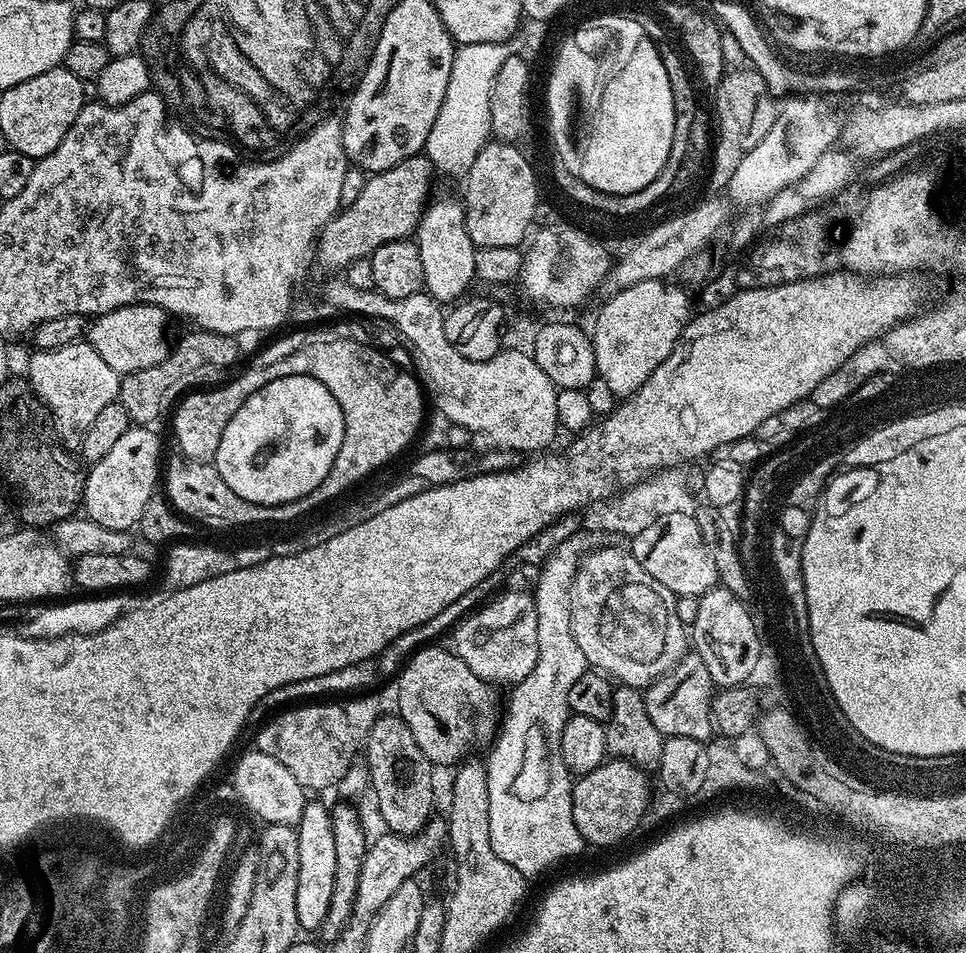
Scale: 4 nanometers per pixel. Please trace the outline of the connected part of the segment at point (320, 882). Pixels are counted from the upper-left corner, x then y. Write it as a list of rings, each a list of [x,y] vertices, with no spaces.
[[[309,799],[304,805],[300,823],[295,825],[298,836],[298,880],[295,903],[297,922],[305,933],[315,933],[326,922],[334,898],[334,870],[338,857],[334,854],[334,826],[329,805]]]

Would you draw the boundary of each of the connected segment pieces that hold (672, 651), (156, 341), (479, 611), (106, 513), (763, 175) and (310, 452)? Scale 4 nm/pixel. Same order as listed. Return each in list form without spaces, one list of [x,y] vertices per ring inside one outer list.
[[[600,548],[597,552],[592,550],[581,559],[576,571],[576,580],[572,583],[570,630],[574,630],[574,642],[578,642],[578,650],[582,650],[582,654],[587,658],[589,665],[593,669],[599,670],[603,675],[611,678],[613,681],[619,682],[621,685],[641,690],[647,689],[648,685],[653,684],[660,677],[669,675],[672,669],[675,668],[676,663],[686,655],[690,648],[689,629],[678,619],[676,595],[670,590],[666,590],[666,586],[662,586],[662,582],[658,582],[658,578],[650,578],[650,574],[646,574],[646,570],[642,570],[638,558],[634,558],[631,551],[624,549],[623,552],[620,548]]]
[[[127,304],[95,317],[87,325],[86,340],[116,372],[127,374],[134,370],[146,370],[146,366],[154,366],[168,356],[168,320],[169,313],[153,304]]]
[[[508,592],[499,596],[489,599],[456,624],[454,651],[487,684],[515,686],[528,677],[530,670],[534,670],[534,662],[538,662],[538,610],[529,593],[527,596],[524,592]]]
[[[133,426],[110,446],[106,458],[102,458],[97,464],[87,469],[84,477],[84,499],[82,501],[83,511],[86,516],[98,523],[99,526],[109,527],[110,530],[129,531],[135,529],[142,518],[142,510],[146,510],[146,502],[157,491],[158,481],[162,476],[162,460],[160,464],[160,440],[157,433],[151,428]]]
[[[797,94],[787,97],[779,105],[770,134],[766,134],[766,138],[762,138],[754,150],[746,153],[734,170],[732,183],[726,189],[733,205],[764,206],[784,189],[791,189],[803,181],[804,175],[816,167],[822,154],[841,139],[842,120],[832,113],[831,102],[823,95]]]
[[[287,376],[262,386],[262,390],[242,402],[238,414],[234,414],[226,430],[222,430],[222,442],[218,442],[214,463],[226,486],[230,486],[238,498],[255,504],[288,504],[313,492],[326,474],[330,474],[343,437],[344,419],[334,394],[309,376]]]

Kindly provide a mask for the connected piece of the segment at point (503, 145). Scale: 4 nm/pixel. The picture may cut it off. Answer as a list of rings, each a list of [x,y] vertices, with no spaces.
[[[493,139],[485,144],[484,149],[474,158],[474,166],[470,166],[462,195],[464,205],[464,218],[467,222],[468,233],[472,243],[477,248],[482,246],[510,246],[515,248],[525,243],[524,233],[528,225],[528,217],[532,216],[533,184],[538,176],[537,170],[532,169],[532,164],[519,152],[517,145],[512,142]]]

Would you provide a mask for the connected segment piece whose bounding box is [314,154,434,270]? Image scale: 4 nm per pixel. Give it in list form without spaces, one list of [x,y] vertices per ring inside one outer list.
[[[427,155],[407,156],[390,170],[369,175],[362,186],[362,194],[353,204],[337,212],[314,245],[314,257],[324,268],[347,269],[356,260],[371,257],[378,246],[411,237],[429,203],[434,165]]]

